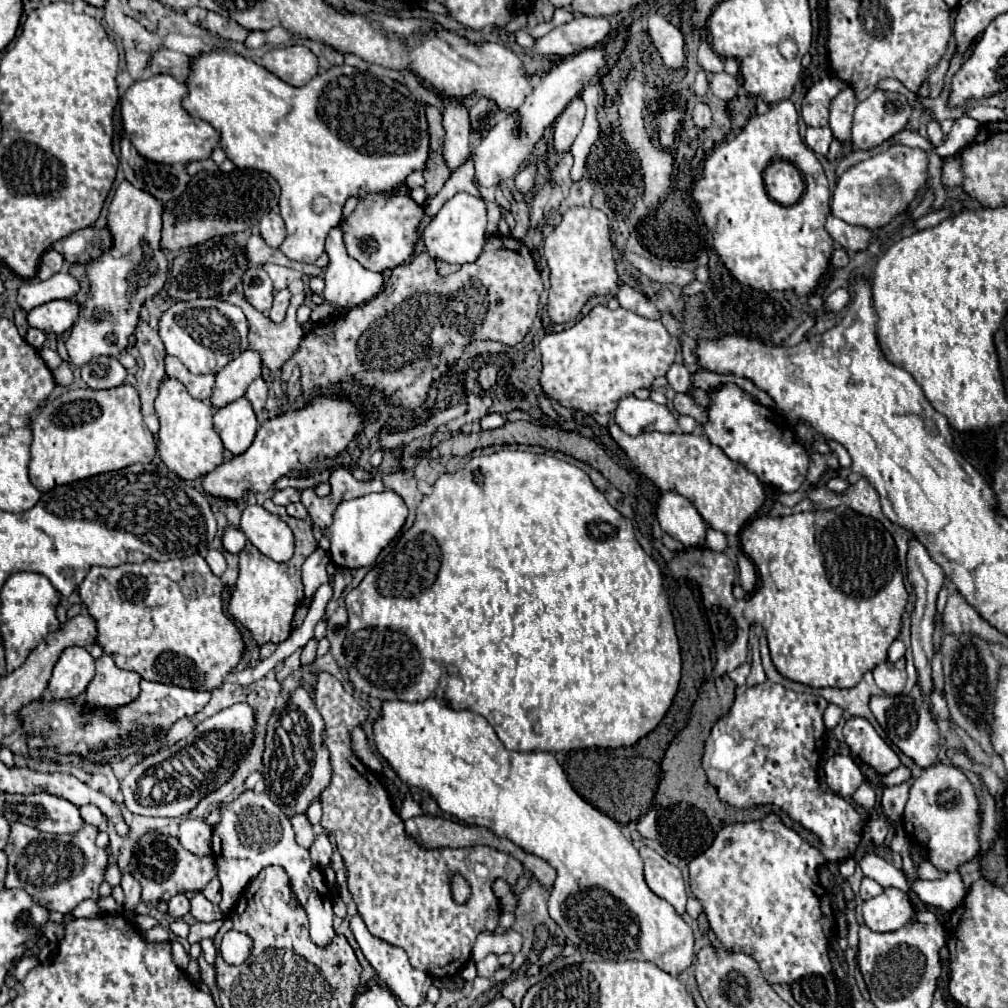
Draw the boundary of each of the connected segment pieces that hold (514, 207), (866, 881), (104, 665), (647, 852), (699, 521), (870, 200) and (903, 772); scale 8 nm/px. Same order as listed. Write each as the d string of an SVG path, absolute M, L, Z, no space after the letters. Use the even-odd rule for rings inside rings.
M513 200L510 205L510 213L516 219L516 227L512 229L512 237L520 239L526 233L526 229L530 227L530 209L524 201Z
M864 877L862 879L862 887L860 887L860 897L866 901L866 899L872 899L872 897L876 897L876 895L880 895L884 889L874 881L874 879L870 879L870 877Z
M102 655L96 661L96 677L86 689L84 715L88 709L116 711L130 705L140 695L140 681L138 673L118 669L110 655Z
M640 847L640 857L644 861L644 877L648 887L662 899L666 899L678 915L686 913L686 889L678 867L668 863L650 847Z
M666 493L658 499L656 517L660 527L686 547L702 547L706 543L708 523L698 509L678 493Z
M892 145L886 151L856 163L854 167L850 167L840 175L838 185L834 189L832 213L850 225L880 229L888 225L902 209L906 209L914 201L918 189L926 183L926 179L928 179L928 151Z
M900 765L898 769L886 773L886 775L880 779L880 787L886 789L886 787L900 785L900 783L904 783L904 781L910 781L910 771L908 771L904 765Z

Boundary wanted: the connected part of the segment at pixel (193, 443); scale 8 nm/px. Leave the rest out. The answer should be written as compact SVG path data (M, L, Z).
M166 379L156 397L156 413L160 419L158 455L162 463L184 481L194 481L214 471L224 461L224 445L212 429L214 409L194 397L176 379Z

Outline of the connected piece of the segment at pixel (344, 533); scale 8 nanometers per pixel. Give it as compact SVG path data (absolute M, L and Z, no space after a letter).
M394 491L370 493L358 499L342 501L334 511L334 521L326 531L330 539L330 557L332 563L346 569L358 569L370 565L378 553L398 535L404 521L408 517L408 509Z

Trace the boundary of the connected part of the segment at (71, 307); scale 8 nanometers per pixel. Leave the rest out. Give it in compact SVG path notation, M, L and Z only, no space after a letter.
M50 301L28 313L28 325L44 333L64 333L74 325L78 305L74 301Z

